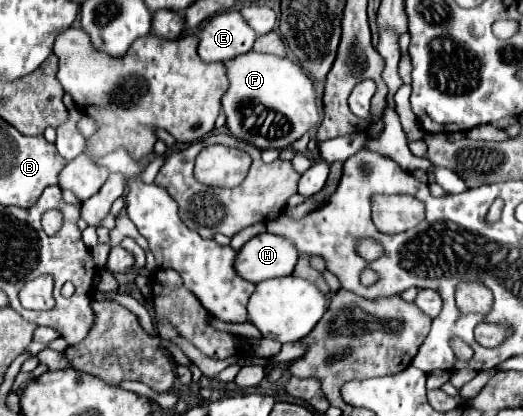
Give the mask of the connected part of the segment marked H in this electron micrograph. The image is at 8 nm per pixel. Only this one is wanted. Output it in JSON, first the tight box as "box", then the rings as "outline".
{"box":[235,233,299,283],"outline":[[[259,233],[249,239],[235,259],[235,271],[245,281],[261,283],[273,277],[291,275],[297,263],[299,251],[291,241],[279,235]]]}

